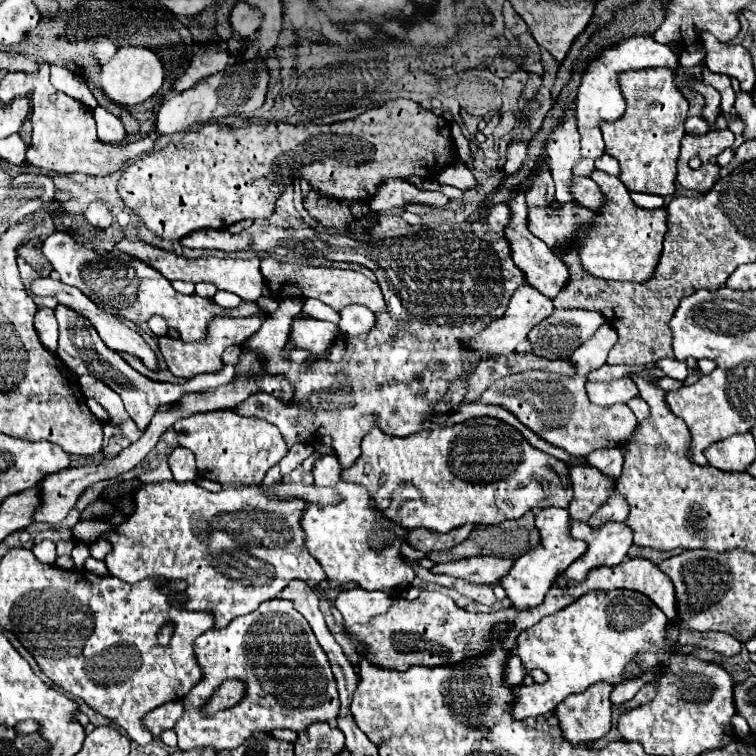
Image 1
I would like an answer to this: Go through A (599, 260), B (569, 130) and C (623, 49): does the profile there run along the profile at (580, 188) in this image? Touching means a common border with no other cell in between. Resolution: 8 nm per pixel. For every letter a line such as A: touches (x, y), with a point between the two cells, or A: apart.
A: touches (602, 192)
B: touches (572, 192)
C: touches (582, 176)

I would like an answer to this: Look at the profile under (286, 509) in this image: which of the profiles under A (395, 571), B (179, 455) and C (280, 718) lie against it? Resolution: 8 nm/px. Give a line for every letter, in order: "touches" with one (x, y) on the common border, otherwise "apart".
A: touches (305, 545)
B: touches (183, 481)
C: touches (245, 614)

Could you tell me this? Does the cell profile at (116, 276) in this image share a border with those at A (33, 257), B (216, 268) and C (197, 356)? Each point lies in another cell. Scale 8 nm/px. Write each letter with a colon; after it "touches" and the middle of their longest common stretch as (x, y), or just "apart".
A: touches (45, 256)
B: touches (144, 262)
C: touches (211, 321)

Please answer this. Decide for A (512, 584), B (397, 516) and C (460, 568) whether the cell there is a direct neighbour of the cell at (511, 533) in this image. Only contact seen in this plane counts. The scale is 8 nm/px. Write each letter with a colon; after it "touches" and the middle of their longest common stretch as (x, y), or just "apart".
A: touches (539, 541)
B: touches (503, 521)
C: touches (476, 556)

